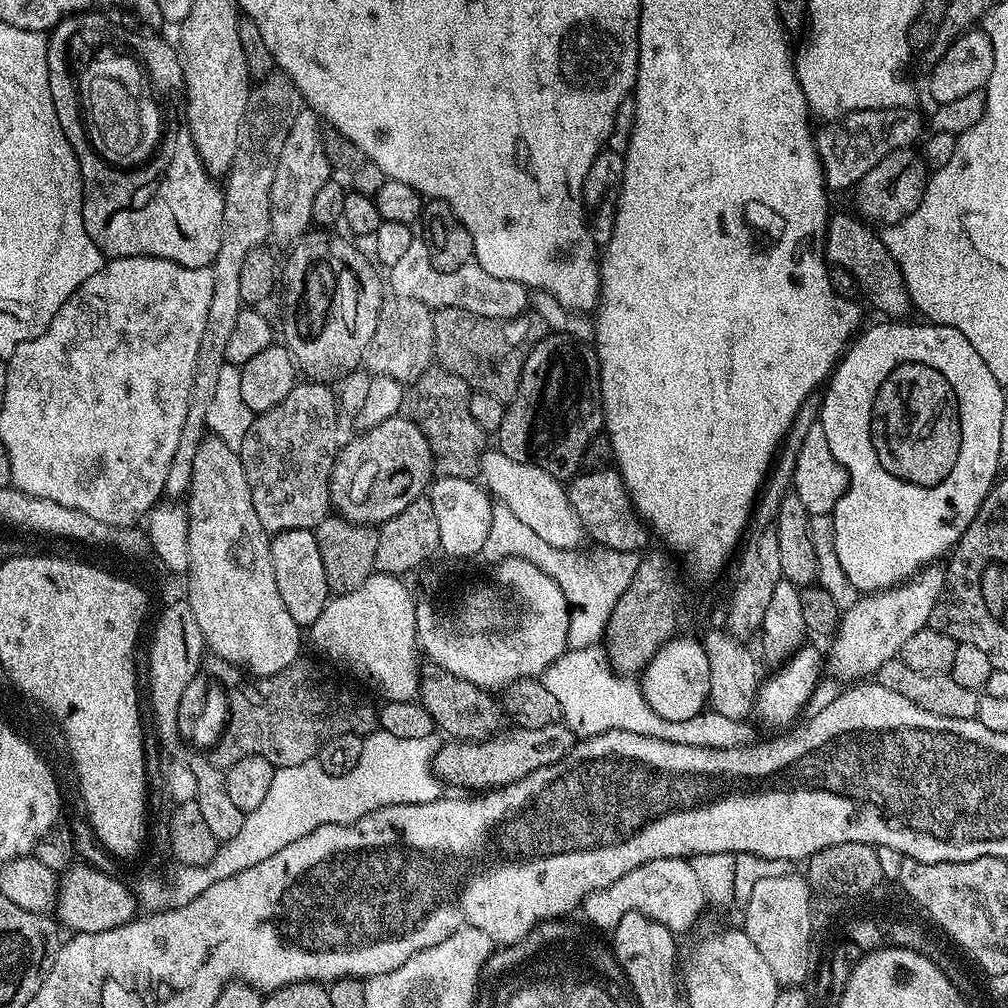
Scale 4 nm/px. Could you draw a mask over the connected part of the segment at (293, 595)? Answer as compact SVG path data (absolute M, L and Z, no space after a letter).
M308 528L278 532L271 537L269 544L278 594L281 595L286 610L301 628L311 627L328 603L331 593L331 588L326 582L326 572L318 551L315 531Z

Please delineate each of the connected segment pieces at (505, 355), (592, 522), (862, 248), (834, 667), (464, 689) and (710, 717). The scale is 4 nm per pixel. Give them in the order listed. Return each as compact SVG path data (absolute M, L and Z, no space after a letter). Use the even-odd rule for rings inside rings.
M437 308L432 313L432 321L435 363L464 379L472 390L494 394L494 398L505 402L518 390L530 350L550 332L547 322L535 310L499 320L475 316L461 308Z
M609 466L593 472L581 471L567 481L566 491L574 514L578 514L580 525L589 537L593 536L597 545L637 553L645 547L643 544L649 536L645 522L636 513L628 487L624 485L624 480L615 467Z
M840 212L829 215L828 227L824 229L823 255L835 266L844 267L856 279L859 295L869 300L888 318L904 318L912 308L912 299L908 296L906 282L902 278L900 264L886 250L879 235L871 232L860 220Z
M933 562L911 582L897 586L871 598L860 598L857 604L849 603L843 609L840 625L831 637L832 649L826 652L826 668L844 682L860 682L875 677L882 662L897 659L906 642L918 630L929 627L928 619L936 601L944 594L946 572ZM852 604L852 605L851 605ZM849 606L849 608L848 608Z
M435 666L425 667L420 678L419 703L430 714L433 725L452 740L490 740L505 727L506 713L501 701L492 696L495 695L491 691L459 680L454 674Z
M599 643L585 648L569 647L545 670L542 679L546 690L550 690L558 701L563 723L580 738L622 730L666 742L678 742L682 746L735 748L741 743L741 725L713 710L682 721L670 721L654 714L642 694L639 679L615 672L610 666L607 652Z

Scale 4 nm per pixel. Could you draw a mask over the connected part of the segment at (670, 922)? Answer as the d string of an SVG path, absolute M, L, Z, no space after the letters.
M658 858L646 862L642 866L630 870L630 874L618 878L618 882L614 882L608 888L591 892L582 901L582 913L584 912L585 918L596 928L614 929L623 916L637 912L646 914L646 918L650 918L654 922L662 922L662 926L669 928L673 934L681 934L680 932L686 931L699 918L703 908L706 908L706 901L702 882L698 882L698 876L694 874L691 863L684 858Z

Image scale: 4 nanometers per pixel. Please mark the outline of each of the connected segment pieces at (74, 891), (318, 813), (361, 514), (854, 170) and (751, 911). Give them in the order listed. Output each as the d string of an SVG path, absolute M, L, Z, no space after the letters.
M76 862L65 868L62 873L54 912L65 929L72 928L68 930L73 933L98 934L102 930L114 930L137 919L138 903L133 889L128 889L118 877L111 876L108 872L99 872L88 864Z
M380 728L364 737L358 764L344 775L327 774L316 758L298 762L298 766L278 768L273 780L270 781L266 799L255 810L246 813L242 830L238 830L234 838L223 841L217 847L211 862L202 867L202 872L208 871L208 885L212 886L212 880L218 882L234 878L234 874L250 870L250 866L258 862L266 862L266 858L270 858L270 854L278 854L282 846L298 842L298 838L310 834L310 830L323 824L350 824L374 810L381 809L382 806L425 804L439 799L444 788L440 778L432 770L432 760L441 743L441 739L435 733L421 738L399 738Z
M403 414L390 417L354 436L336 454L328 483L331 507L356 524L379 526L402 514L410 502L425 495L434 476L430 442L422 430Z
M871 108L852 111L823 123L813 140L823 167L825 187L829 190L852 189L875 171L888 154L910 145L922 130L922 118L914 108Z
M795 871L786 873L784 877L762 878L755 883L749 900L742 905L744 924L742 930L758 946L758 954L766 958L766 966L770 966L770 974L774 974L777 985L800 986L808 976L808 947L812 944L812 915L814 909L808 894L812 889L808 887L807 879L798 876Z

